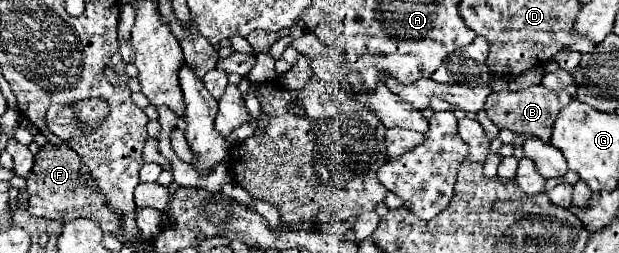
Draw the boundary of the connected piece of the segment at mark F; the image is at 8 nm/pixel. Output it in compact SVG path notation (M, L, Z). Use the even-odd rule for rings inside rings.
M47 143L35 155L35 165L31 175L27 177L29 191L29 213L35 217L47 217L55 221L73 221L79 217L87 217L95 221L105 233L121 235L121 215L117 215L109 203L105 203L105 195L93 187L87 179L81 177L81 157L71 151L65 143L53 145Z

